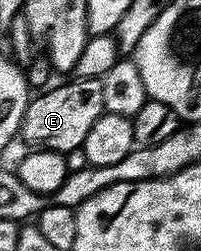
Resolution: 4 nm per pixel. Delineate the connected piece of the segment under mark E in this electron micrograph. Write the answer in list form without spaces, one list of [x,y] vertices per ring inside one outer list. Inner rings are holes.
[[[69,79],[69,83],[52,87],[29,102],[18,135],[21,140],[24,138],[26,142],[32,143],[28,145],[33,148],[66,152],[83,147],[86,133],[90,133],[94,121],[98,121],[98,117],[105,114],[99,79]]]

